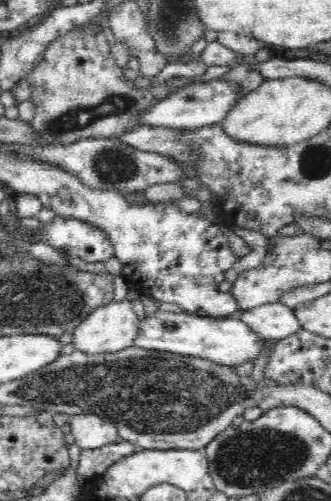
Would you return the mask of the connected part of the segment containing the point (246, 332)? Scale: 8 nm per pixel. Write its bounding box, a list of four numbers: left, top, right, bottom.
[134,310,265,367]

